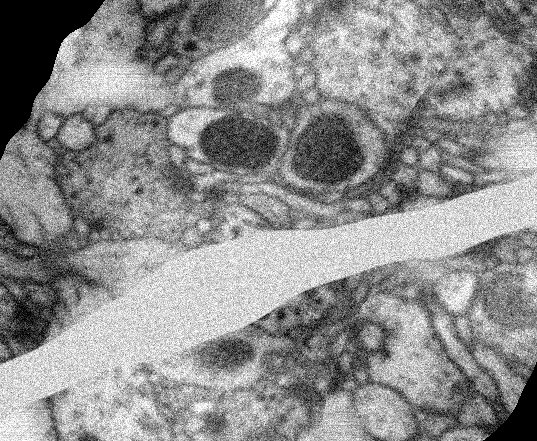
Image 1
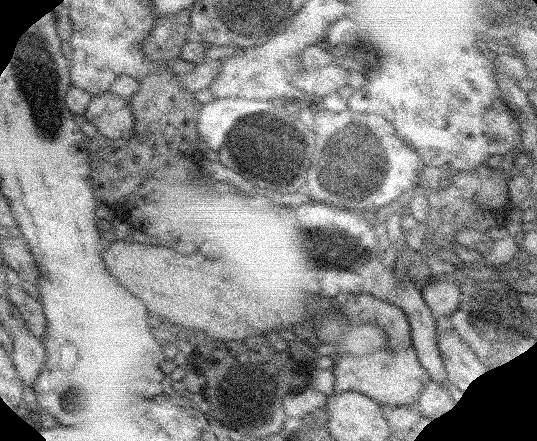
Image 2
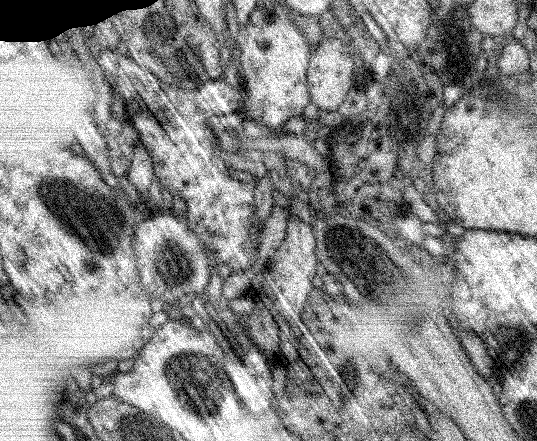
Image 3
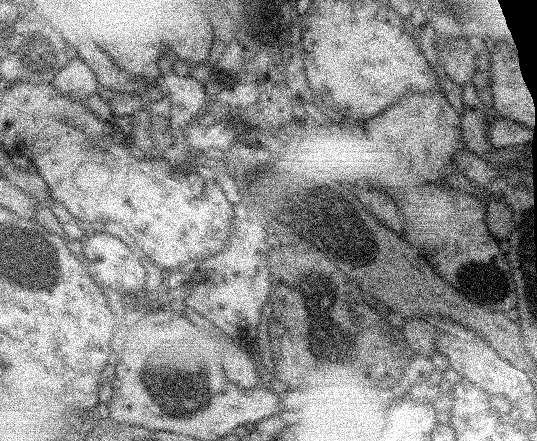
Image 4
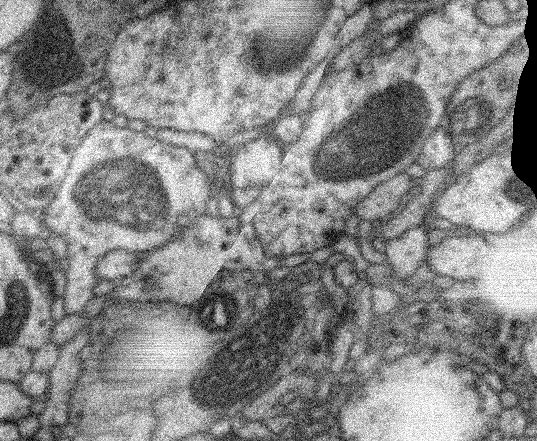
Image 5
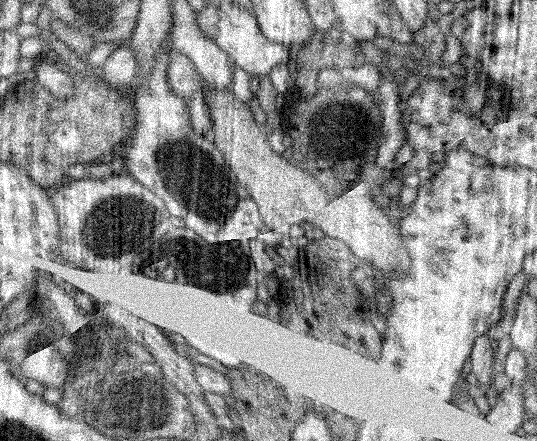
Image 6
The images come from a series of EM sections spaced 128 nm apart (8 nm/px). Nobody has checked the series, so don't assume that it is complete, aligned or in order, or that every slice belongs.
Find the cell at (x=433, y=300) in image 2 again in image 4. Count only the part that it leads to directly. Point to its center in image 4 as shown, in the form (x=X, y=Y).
(x=78, y=80)

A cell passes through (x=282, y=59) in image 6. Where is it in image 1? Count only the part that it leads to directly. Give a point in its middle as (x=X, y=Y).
(x=413, y=362)

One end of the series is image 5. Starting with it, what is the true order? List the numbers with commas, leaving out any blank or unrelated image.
5, 4, 3, 1, 2, 6

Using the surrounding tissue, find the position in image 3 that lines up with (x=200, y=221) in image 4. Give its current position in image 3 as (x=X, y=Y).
(x=260, y=239)

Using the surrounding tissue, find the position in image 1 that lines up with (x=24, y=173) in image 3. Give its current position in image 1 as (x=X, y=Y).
(x=512, y=76)

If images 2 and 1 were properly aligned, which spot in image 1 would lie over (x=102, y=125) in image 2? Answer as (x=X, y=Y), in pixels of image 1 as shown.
(x=78, y=141)

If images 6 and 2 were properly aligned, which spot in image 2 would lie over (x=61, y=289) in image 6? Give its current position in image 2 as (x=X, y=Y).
(x=364, y=86)

